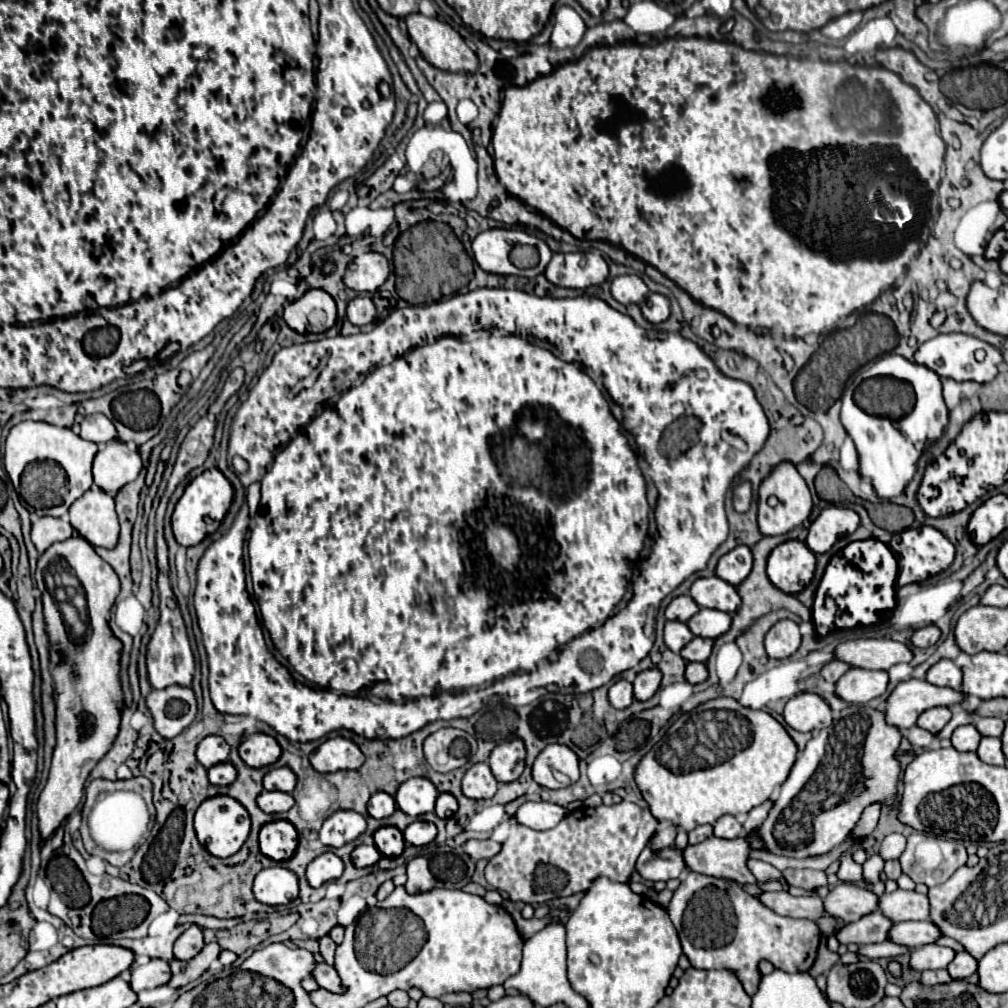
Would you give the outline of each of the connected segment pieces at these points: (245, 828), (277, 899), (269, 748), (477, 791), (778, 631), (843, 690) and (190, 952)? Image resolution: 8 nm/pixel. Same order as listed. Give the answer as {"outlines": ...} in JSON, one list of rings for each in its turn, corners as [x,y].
{"outlines":[[[[218,795],[218,797],[206,799],[198,807],[196,817],[194,817],[194,829],[196,829],[200,845],[210,855],[214,855],[218,859],[226,859],[226,857],[234,855],[242,847],[242,843],[246,841],[246,837],[250,833],[250,817],[248,817],[246,809],[238,801],[234,801],[234,799],[226,797],[226,795]]],[[[284,867],[262,869],[254,879],[252,891],[256,901],[264,905],[288,905],[292,899],[298,897],[298,879]]],[[[254,733],[248,735],[242,743],[240,743],[240,757],[242,761],[252,767],[252,769],[260,769],[266,765],[272,765],[278,761],[280,757],[280,745],[276,743],[274,737],[264,735],[264,733]]],[[[488,763],[472,765],[462,779],[462,793],[470,799],[490,799],[498,789],[498,781],[494,779]]],[[[778,621],[766,635],[766,653],[770,659],[786,659],[800,647],[800,631],[794,621]]],[[[852,667],[846,675],[836,683],[836,693],[848,703],[868,703],[886,693],[888,689],[888,673],[886,671],[868,671]]],[[[192,925],[188,931],[184,931],[176,943],[174,943],[174,957],[188,961],[192,957],[196,957],[204,947],[204,935],[202,929],[198,925]]]]}

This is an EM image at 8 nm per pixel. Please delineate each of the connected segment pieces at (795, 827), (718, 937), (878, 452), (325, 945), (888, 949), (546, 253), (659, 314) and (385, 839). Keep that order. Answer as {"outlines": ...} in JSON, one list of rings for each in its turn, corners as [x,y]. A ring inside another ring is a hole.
{"outlines":[[[[850,705],[836,713],[830,727],[814,733],[806,749],[798,755],[790,777],[772,795],[772,809],[766,821],[758,827],[758,837],[766,843],[766,851],[772,855],[784,855],[794,859],[810,859],[830,853],[834,847],[850,837],[866,807],[870,807],[872,803],[892,807],[898,801],[898,779],[902,771],[896,755],[900,741],[900,729],[886,723],[884,711]]],[[[686,873],[668,905],[670,919],[678,929],[684,955],[696,969],[732,969],[738,973],[748,995],[758,989],[758,961],[768,959],[776,969],[796,973],[808,971],[816,961],[820,929],[806,919],[782,917],[766,907],[758,897],[746,893],[736,881]],[[730,901],[736,921],[730,921]]],[[[888,353],[852,377],[842,393],[840,419],[856,445],[860,457],[860,475],[872,481],[872,487],[880,499],[892,499],[906,491],[908,483],[918,471],[920,455],[944,435],[948,427],[948,409],[942,399],[940,377],[934,371],[896,353]],[[870,377],[884,377],[884,385],[898,381],[910,385],[910,405],[894,405],[894,413],[898,413],[898,417],[888,415],[892,411],[890,405],[884,407],[884,415],[868,415],[862,407],[856,405],[854,389]]],[[[326,935],[326,937],[322,937],[322,939],[318,939],[318,943],[320,943],[320,955],[324,957],[324,961],[328,963],[328,965],[334,965],[334,951],[336,951],[336,943]]],[[[884,941],[884,943],[874,943],[874,945],[864,945],[858,951],[860,955],[866,955],[870,959],[878,959],[878,957],[898,957],[898,955],[910,955],[912,949],[894,941]]],[[[488,229],[482,231],[474,241],[472,241],[472,253],[476,263],[488,271],[488,273],[496,273],[496,275],[518,275],[518,277],[536,277],[540,273],[544,273],[542,269],[546,267],[546,263],[552,257],[550,247],[534,237],[526,231],[516,231],[516,229]],[[516,243],[526,243],[526,245],[534,245],[540,253],[540,263],[532,269],[518,269],[512,261],[510,261],[510,251]]],[[[650,293],[650,297],[646,297],[646,301],[642,303],[642,315],[650,321],[650,323],[662,323],[668,319],[670,315],[670,301],[666,295],[658,295],[658,293]]],[[[380,827],[374,833],[374,843],[384,857],[400,857],[404,851],[402,833],[396,827]]]]}

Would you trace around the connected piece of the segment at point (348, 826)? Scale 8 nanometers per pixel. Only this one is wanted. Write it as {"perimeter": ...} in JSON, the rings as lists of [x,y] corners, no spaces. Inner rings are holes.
{"perimeter":[[[338,811],[324,821],[320,829],[320,841],[326,847],[342,847],[360,837],[364,831],[366,831],[366,819],[360,813]]]}

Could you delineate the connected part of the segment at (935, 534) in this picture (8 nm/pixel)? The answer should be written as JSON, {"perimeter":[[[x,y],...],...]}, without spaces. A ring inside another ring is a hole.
{"perimeter":[[[926,525],[896,533],[890,541],[890,549],[894,551],[900,565],[900,573],[898,573],[900,587],[910,583],[922,583],[924,579],[942,573],[954,561],[954,545],[938,529],[926,527]]]}

